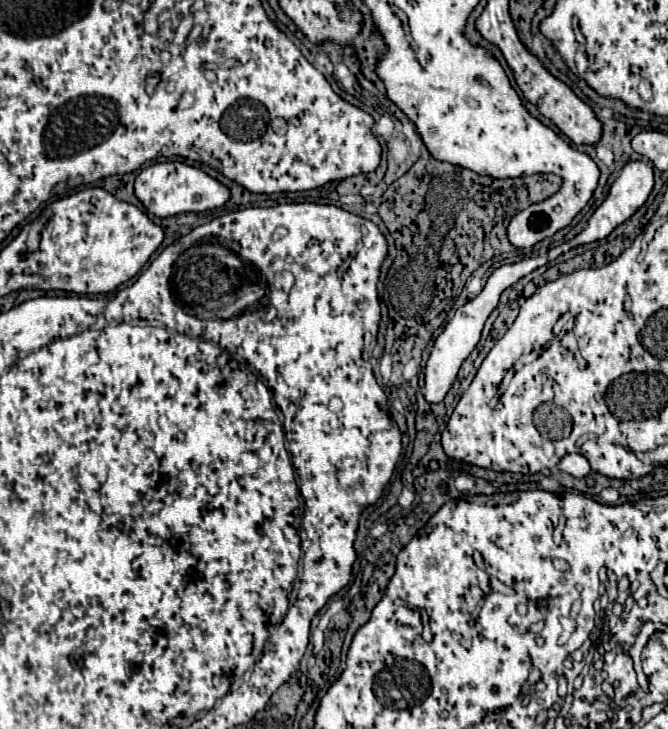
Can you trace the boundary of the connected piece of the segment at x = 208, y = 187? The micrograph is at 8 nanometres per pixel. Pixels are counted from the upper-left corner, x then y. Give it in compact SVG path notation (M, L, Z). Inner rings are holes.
M178 160L156 162L156 164L146 166L136 176L134 192L136 192L138 200L146 206L146 210L160 218L182 214L182 212L204 212L204 210L220 208L230 200L230 190L222 182L208 176L200 168L188 166Z

